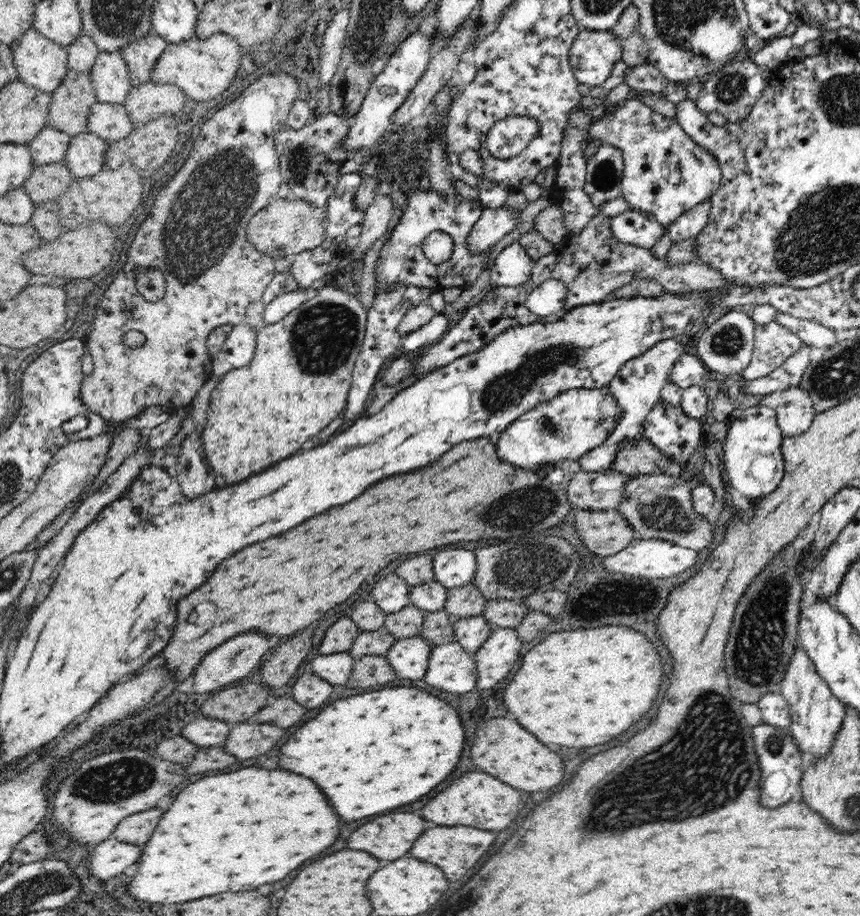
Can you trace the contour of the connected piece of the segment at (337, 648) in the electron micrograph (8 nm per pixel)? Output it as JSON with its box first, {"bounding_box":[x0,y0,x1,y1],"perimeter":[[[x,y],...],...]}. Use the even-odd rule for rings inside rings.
{"bounding_box":[318,616,359,655],"perimeter":[[[349,616],[339,618],[325,631],[322,641],[318,646],[318,653],[320,655],[346,653],[352,648],[354,639],[359,633],[358,626],[352,622]]]}

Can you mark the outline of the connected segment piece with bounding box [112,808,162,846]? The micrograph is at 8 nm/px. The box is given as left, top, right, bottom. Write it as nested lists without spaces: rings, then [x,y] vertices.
[[[152,808],[148,812],[132,814],[130,818],[124,818],[119,824],[116,824],[112,838],[119,840],[119,842],[142,846],[146,842],[146,838],[150,838],[160,816],[162,816],[162,812],[156,808]]]

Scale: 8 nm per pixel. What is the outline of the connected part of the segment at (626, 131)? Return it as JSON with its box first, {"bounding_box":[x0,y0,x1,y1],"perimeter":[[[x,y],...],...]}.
{"bounding_box":[587,97,722,228],"perimeter":[[[640,97],[626,99],[612,112],[606,110],[600,120],[591,123],[587,134],[588,137],[596,140],[596,145],[607,142],[615,144],[622,151],[624,199],[628,201],[630,208],[650,215],[666,228],[679,216],[694,208],[696,204],[704,202],[706,198],[711,198],[720,186],[722,169],[720,169],[720,163],[715,159],[715,156],[704,147],[696,144],[675,118],[668,118],[653,111],[641,101]]]}

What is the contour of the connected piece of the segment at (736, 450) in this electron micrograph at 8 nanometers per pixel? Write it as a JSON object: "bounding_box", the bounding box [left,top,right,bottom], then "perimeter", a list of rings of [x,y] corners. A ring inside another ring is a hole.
{"bounding_box":[723,405,784,502],"perimeter":[[[765,405],[744,409],[742,417],[730,424],[724,441],[723,463],[729,478],[728,485],[746,494],[750,502],[756,502],[776,490],[784,474],[784,457],[780,450],[783,437],[774,409]]]}

